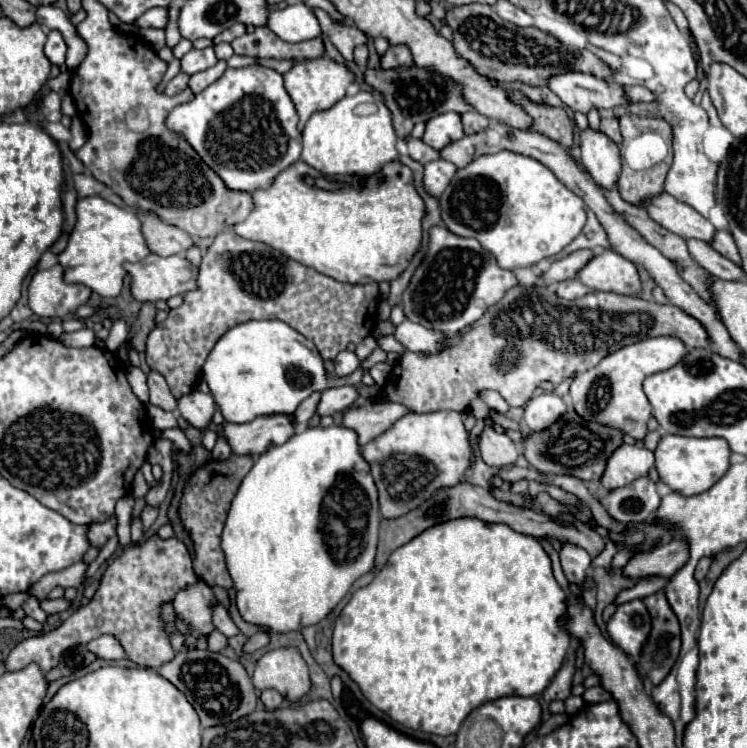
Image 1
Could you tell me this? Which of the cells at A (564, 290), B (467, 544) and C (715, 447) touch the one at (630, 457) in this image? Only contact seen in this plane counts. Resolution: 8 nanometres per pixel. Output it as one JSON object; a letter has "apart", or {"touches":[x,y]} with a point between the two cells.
{"A":"apart","B":"apart","C":{"touches":[654,459]}}

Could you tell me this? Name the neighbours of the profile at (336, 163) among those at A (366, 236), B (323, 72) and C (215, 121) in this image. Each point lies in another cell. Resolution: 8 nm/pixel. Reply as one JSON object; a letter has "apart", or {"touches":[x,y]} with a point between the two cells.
{"A":{"touches":[345,174]},"B":{"touches":[330,107]},"C":{"touches":[301,144]}}

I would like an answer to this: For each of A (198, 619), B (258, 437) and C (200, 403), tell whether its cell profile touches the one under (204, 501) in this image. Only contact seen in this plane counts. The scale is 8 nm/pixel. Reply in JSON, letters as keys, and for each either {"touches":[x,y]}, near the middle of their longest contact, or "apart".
{"A":{"touches":[205,582]},"B":{"touches":[244,454]},"C":"apart"}

